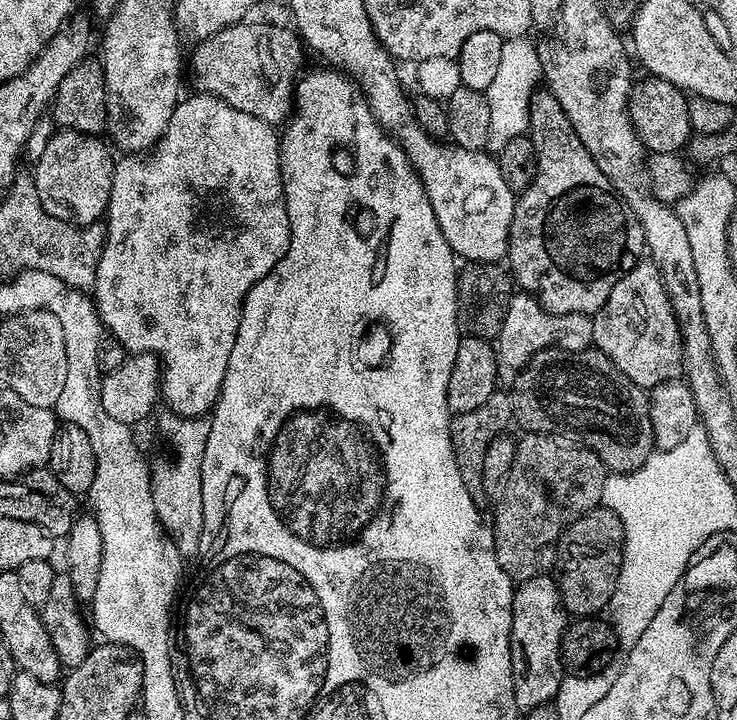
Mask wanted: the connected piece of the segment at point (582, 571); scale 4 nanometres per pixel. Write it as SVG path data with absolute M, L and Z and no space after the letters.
M595 512L580 520L559 547L555 591L560 593L565 609L576 618L592 618L607 609L612 602L618 566L622 562L624 530L615 512Z

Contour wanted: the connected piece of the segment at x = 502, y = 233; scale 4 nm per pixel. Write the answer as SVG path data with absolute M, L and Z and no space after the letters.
M428 142L424 156L414 160L446 242L457 257L477 264L494 264L507 257L517 198L502 178L497 157L487 154L484 150L456 147L452 142Z

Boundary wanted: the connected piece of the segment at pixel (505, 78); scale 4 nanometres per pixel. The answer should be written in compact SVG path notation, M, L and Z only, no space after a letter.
M524 36L505 39L498 71L495 78L491 80L486 93L490 104L489 134L493 145L503 146L506 142L528 132L532 98L536 95L541 84L540 63L535 43Z

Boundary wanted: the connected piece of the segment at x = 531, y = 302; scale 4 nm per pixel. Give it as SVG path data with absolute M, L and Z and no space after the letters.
M527 294L513 295L508 303L506 318L494 347L501 365L511 370L524 368L538 354L547 348L561 348L564 352L581 352L593 347L594 326L592 316L586 314L554 314L548 312L535 296Z

